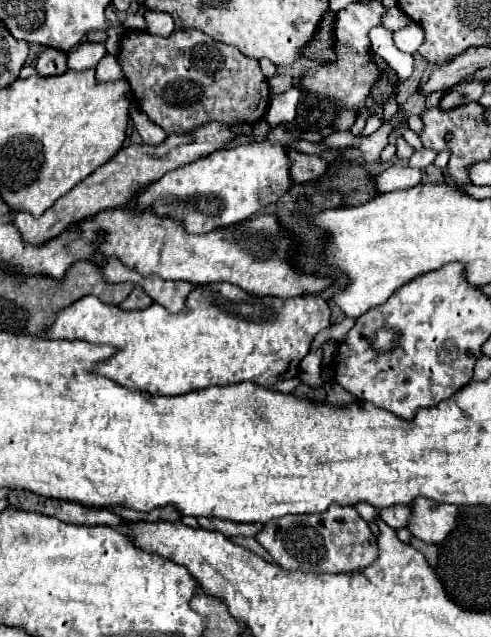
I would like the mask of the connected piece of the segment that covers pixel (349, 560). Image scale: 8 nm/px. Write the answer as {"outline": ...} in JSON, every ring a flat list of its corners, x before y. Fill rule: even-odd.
{"outline":[[332,505,326,513,318,515,286,515,278,521,268,521,256,535,256,541,272,555,274,563,278,563,286,571,302,569,306,573,352,573,370,565,378,557,378,541,370,531,368,523,358,515,354,507,340,505]]}

